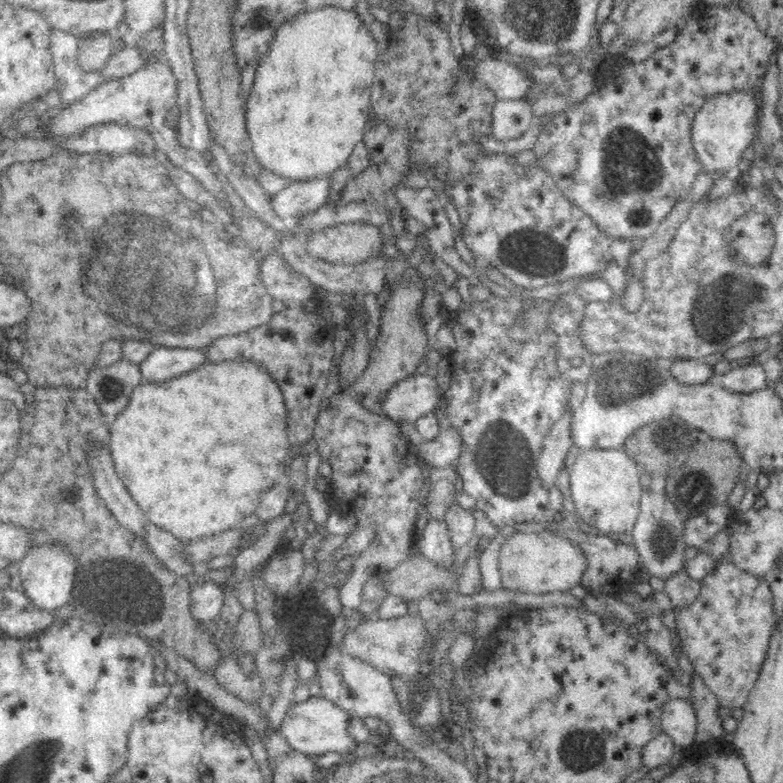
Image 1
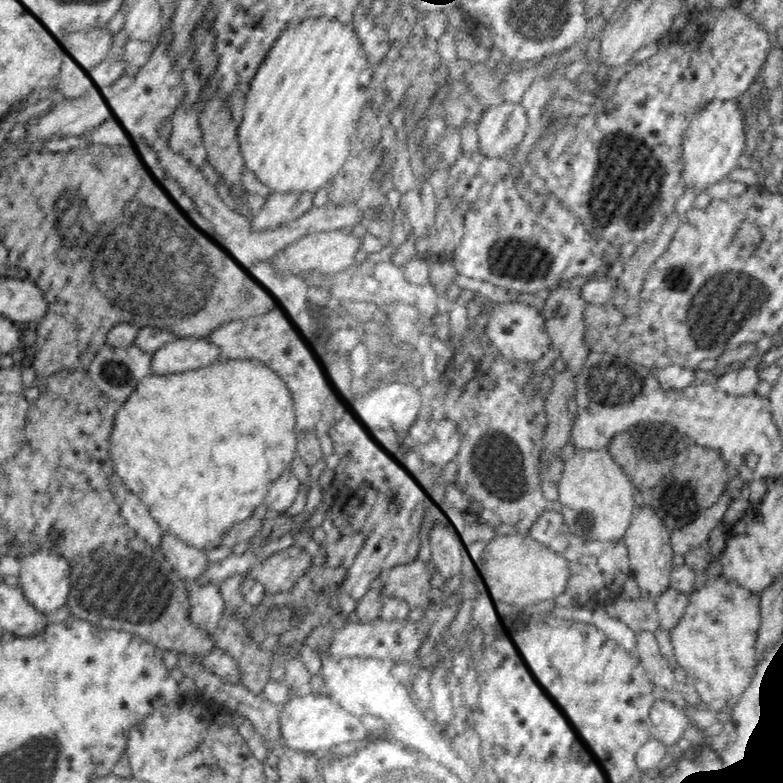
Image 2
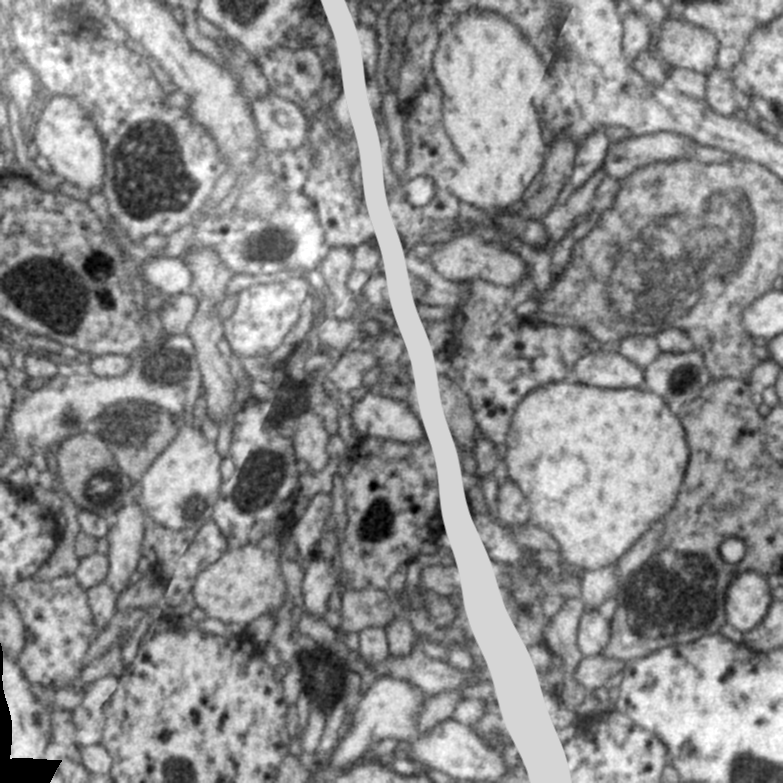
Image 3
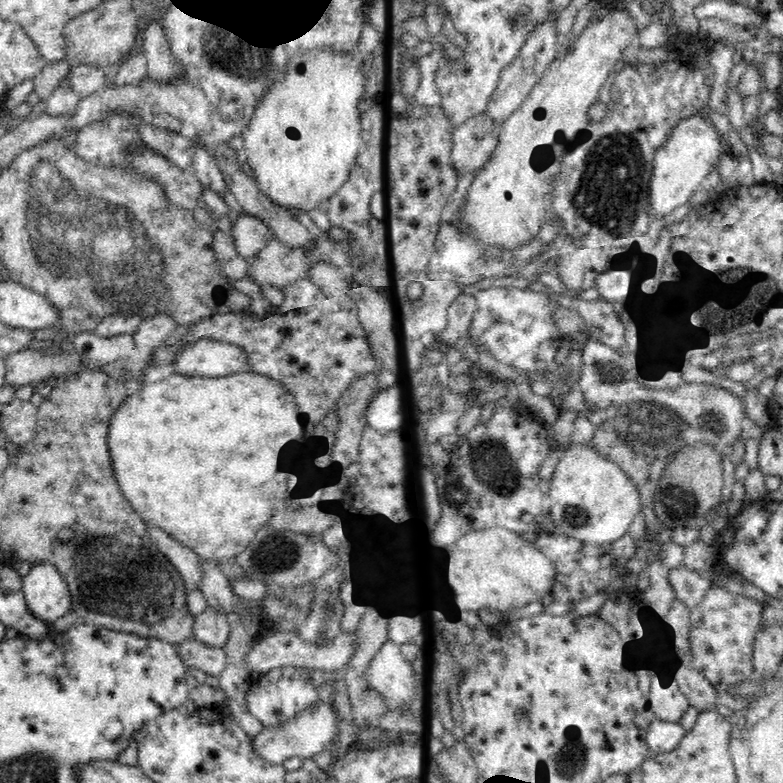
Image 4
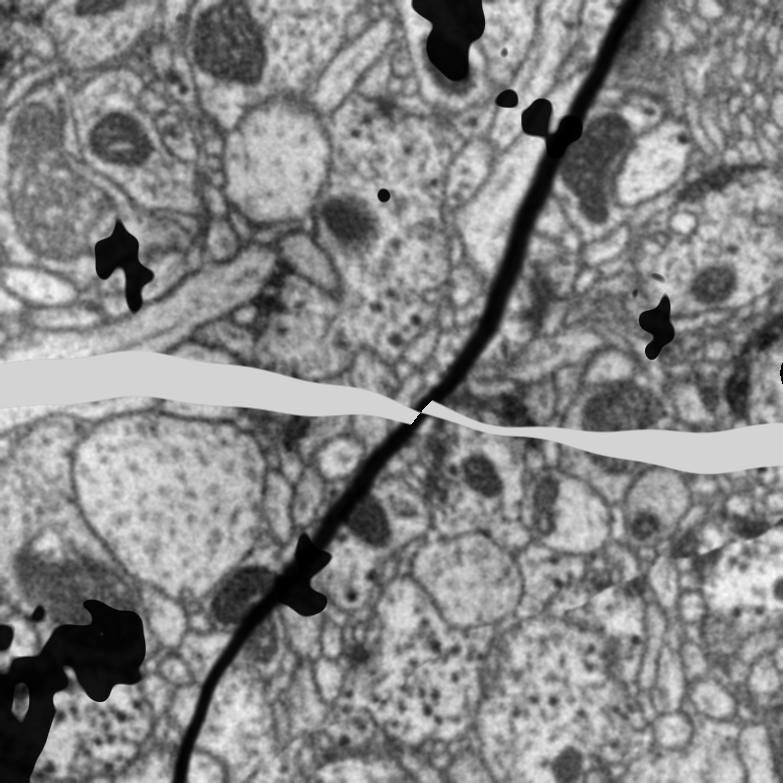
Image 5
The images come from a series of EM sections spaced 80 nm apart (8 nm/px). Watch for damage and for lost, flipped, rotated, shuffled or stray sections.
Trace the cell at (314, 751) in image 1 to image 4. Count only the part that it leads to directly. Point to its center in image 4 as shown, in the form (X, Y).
(309, 735)

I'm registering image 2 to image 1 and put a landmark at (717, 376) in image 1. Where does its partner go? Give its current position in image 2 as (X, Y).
(712, 380)

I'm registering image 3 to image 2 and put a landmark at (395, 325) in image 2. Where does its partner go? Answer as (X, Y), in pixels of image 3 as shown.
(361, 334)

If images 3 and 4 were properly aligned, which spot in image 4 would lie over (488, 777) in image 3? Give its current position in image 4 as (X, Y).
(285, 755)

